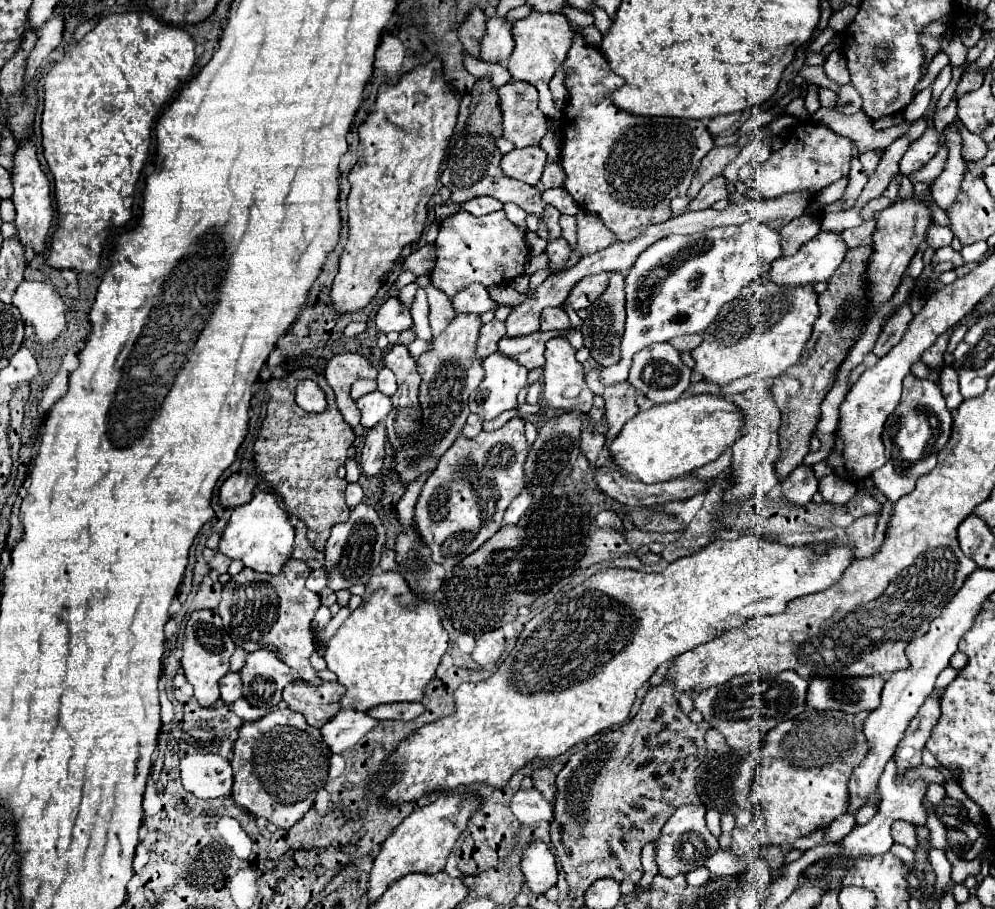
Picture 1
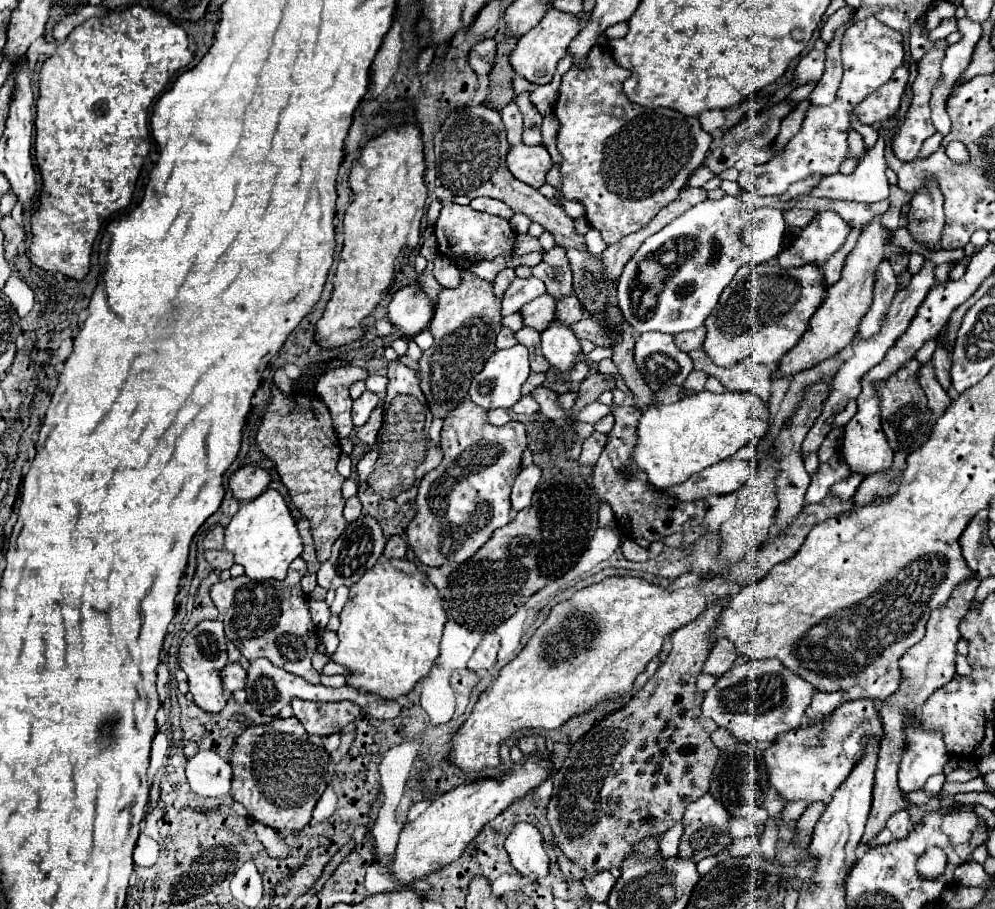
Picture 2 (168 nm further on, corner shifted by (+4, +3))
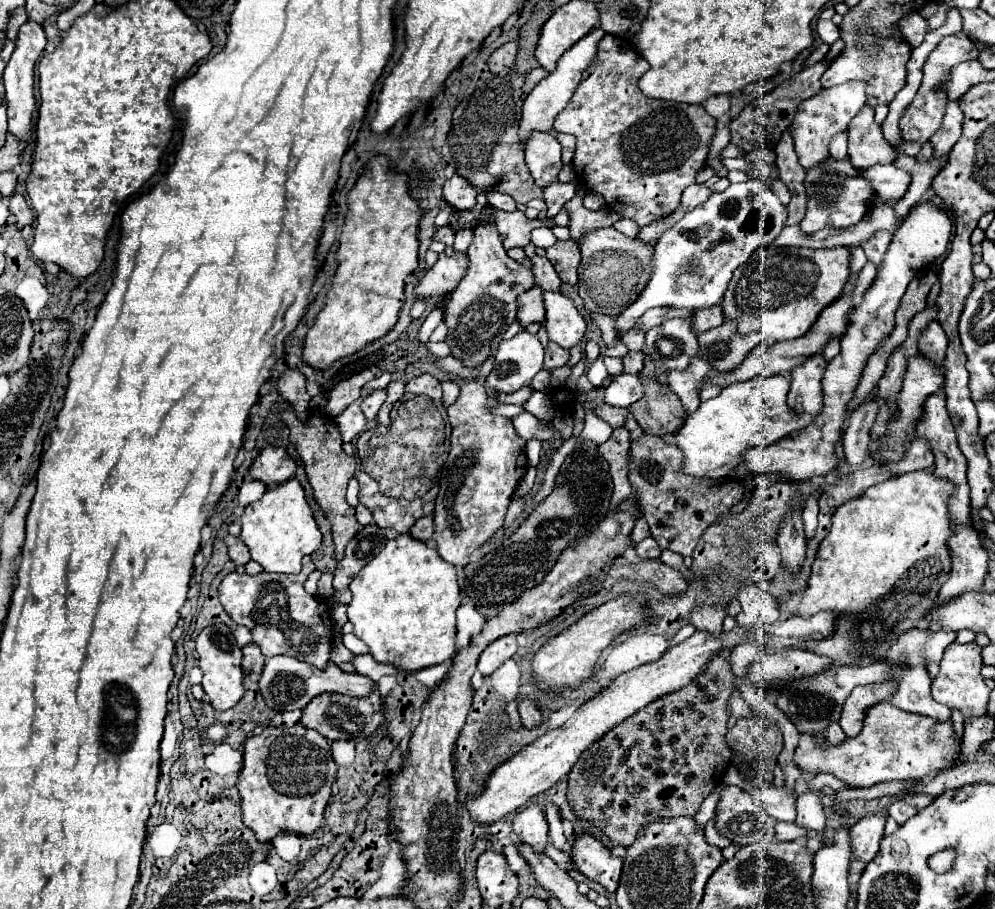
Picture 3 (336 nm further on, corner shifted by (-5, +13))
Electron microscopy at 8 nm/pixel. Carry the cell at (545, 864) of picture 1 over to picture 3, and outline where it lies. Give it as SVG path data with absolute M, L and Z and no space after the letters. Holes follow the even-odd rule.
M539 804L527 806L513 818L513 832L519 838L519 842L531 846L533 852L545 854L549 836L547 836L547 820Z

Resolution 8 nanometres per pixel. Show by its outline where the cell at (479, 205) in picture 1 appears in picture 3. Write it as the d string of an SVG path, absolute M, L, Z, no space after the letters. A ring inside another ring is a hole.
M489 190L485 192L487 194L487 202L497 208L497 210L507 210L507 212L513 212L517 208L517 202L511 200L509 194L501 194L501 192L495 192L495 190Z

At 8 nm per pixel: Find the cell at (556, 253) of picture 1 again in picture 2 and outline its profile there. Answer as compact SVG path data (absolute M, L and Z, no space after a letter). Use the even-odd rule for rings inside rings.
M554 246L550 252L544 252L542 262L534 266L534 276L546 284L546 290L554 298L572 294L572 270L562 246Z

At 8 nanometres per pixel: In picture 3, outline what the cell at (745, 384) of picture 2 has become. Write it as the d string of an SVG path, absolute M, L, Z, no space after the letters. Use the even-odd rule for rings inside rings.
M725 320L719 328L713 328L711 332L703 332L699 338L699 356L707 360L717 372L733 372L741 366L745 356L761 344L759 332L753 332L751 336L739 336L735 332L735 322Z

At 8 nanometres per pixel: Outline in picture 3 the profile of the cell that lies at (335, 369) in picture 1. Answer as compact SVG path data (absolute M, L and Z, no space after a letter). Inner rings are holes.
M363 368L361 372L349 376L349 378L343 378L339 380L331 392L329 392L329 400L327 400L327 406L325 406L325 412L331 414L331 416L339 416L349 404L353 404L359 394L361 394L361 388L373 380L373 372L369 368Z

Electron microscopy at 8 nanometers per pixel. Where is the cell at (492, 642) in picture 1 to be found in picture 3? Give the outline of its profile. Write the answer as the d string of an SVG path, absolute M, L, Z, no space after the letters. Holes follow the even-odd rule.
M507 634L501 636L499 640L495 640L491 646L487 646L483 650L483 654L479 656L477 668L483 676L493 674L505 660L509 660L513 654L517 652L517 642L515 642L515 634Z

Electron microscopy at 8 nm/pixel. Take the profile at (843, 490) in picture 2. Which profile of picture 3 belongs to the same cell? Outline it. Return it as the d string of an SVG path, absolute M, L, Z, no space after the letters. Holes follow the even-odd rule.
M869 398L867 402L863 402L859 408L851 412L849 426L845 428L843 434L843 452L847 464L857 466L871 456L869 430L873 426L875 414L877 414L877 404L873 402L873 398Z

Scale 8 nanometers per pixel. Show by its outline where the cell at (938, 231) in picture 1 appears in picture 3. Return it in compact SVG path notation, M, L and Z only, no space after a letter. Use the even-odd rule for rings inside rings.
M949 102L947 106L949 108L945 110L943 128L939 128L939 132L935 132L935 136L931 136L929 140L933 144L933 158L947 158L947 154L951 152L951 148L961 136L963 112L959 112L957 102Z

